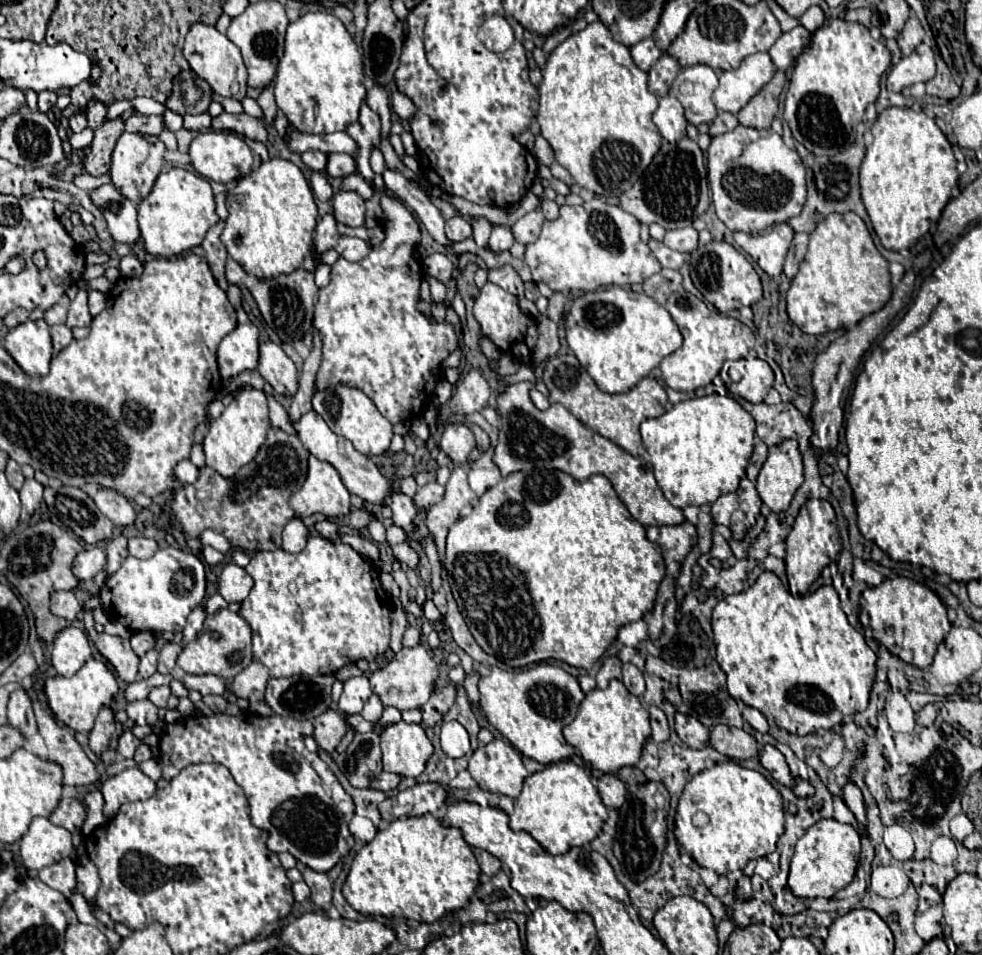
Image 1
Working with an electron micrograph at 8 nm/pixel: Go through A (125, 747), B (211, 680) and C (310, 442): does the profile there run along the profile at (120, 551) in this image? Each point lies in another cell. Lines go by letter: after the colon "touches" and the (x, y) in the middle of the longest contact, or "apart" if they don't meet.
A: apart
B: apart
C: apart

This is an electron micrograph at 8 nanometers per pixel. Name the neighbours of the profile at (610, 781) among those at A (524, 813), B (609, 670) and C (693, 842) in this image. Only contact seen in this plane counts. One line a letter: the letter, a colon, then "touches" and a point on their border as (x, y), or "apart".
A: touches (600, 796)
B: apart
C: apart

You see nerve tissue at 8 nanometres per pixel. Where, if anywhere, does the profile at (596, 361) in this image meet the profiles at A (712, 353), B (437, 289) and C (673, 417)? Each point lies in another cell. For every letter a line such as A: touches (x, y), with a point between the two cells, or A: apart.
A: touches (680, 333)
B: apart
C: apart

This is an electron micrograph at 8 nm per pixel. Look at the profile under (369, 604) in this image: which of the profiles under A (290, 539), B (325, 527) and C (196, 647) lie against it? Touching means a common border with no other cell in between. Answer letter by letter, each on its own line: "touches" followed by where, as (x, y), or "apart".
A: touches (300, 550)
B: touches (322, 536)
C: touches (251, 633)

